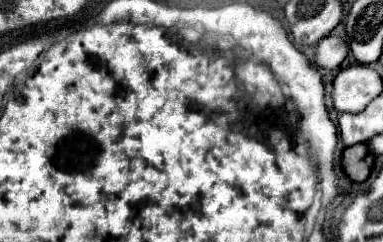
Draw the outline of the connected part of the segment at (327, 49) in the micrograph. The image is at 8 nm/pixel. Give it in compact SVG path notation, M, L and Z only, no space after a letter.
M330 34L318 42L316 64L324 66L324 68L338 68L344 62L344 58L348 56L348 50L350 48L344 38Z

